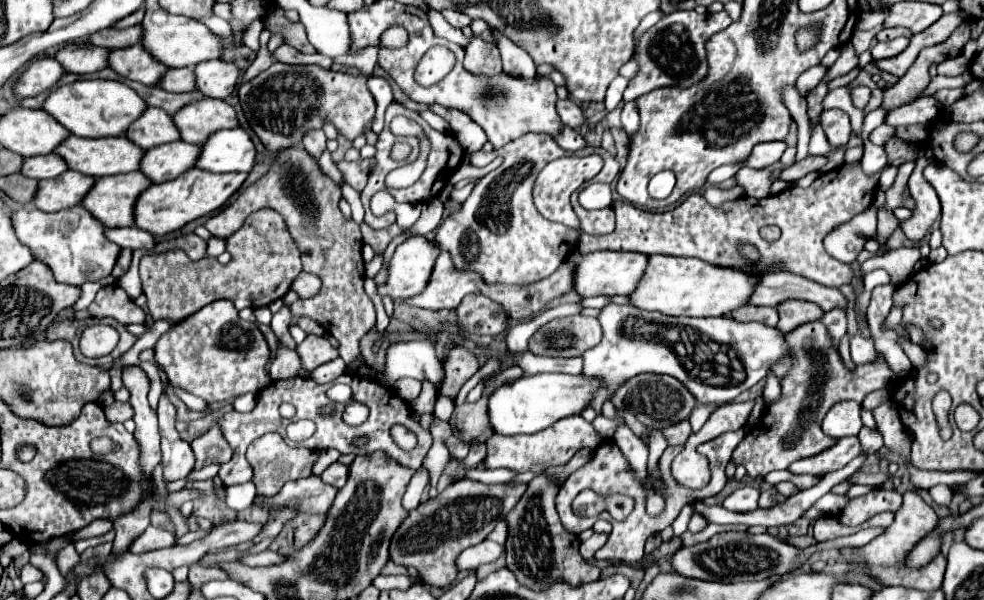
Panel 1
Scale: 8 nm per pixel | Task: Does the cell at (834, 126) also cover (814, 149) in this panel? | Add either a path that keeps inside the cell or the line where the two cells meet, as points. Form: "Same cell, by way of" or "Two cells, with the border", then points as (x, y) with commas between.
Two cells, with the border (820, 118), (822, 121), (822, 128), (825, 130), (825, 135), (827, 136), (828, 142), (832, 146), (843, 146)

